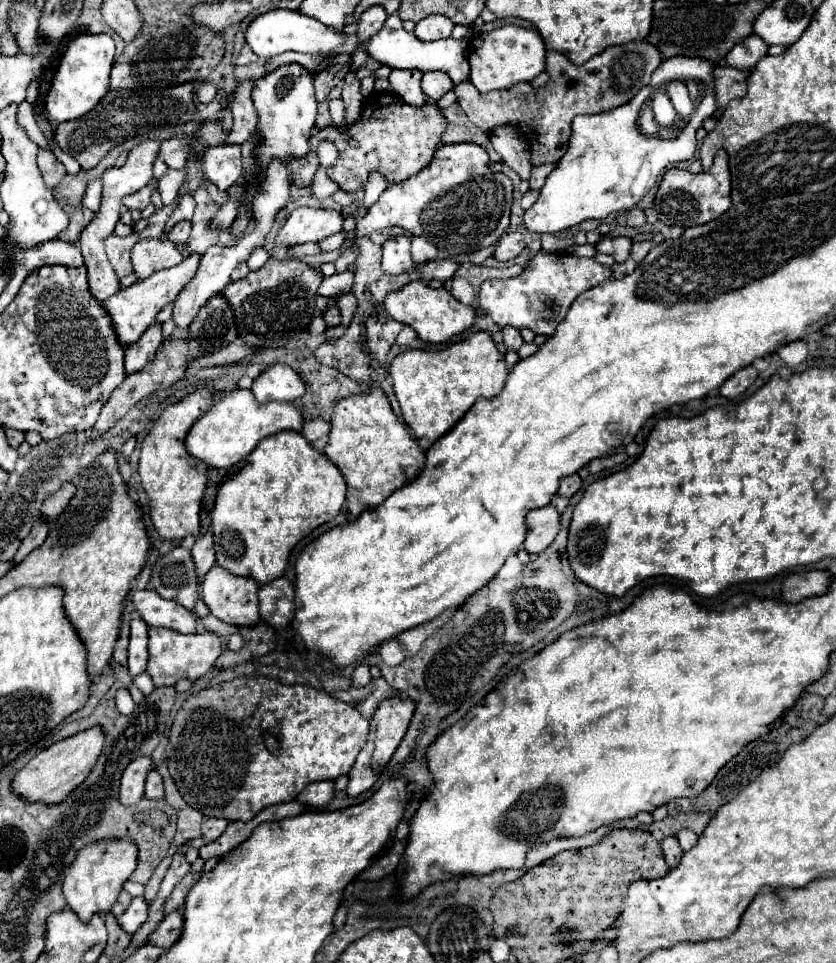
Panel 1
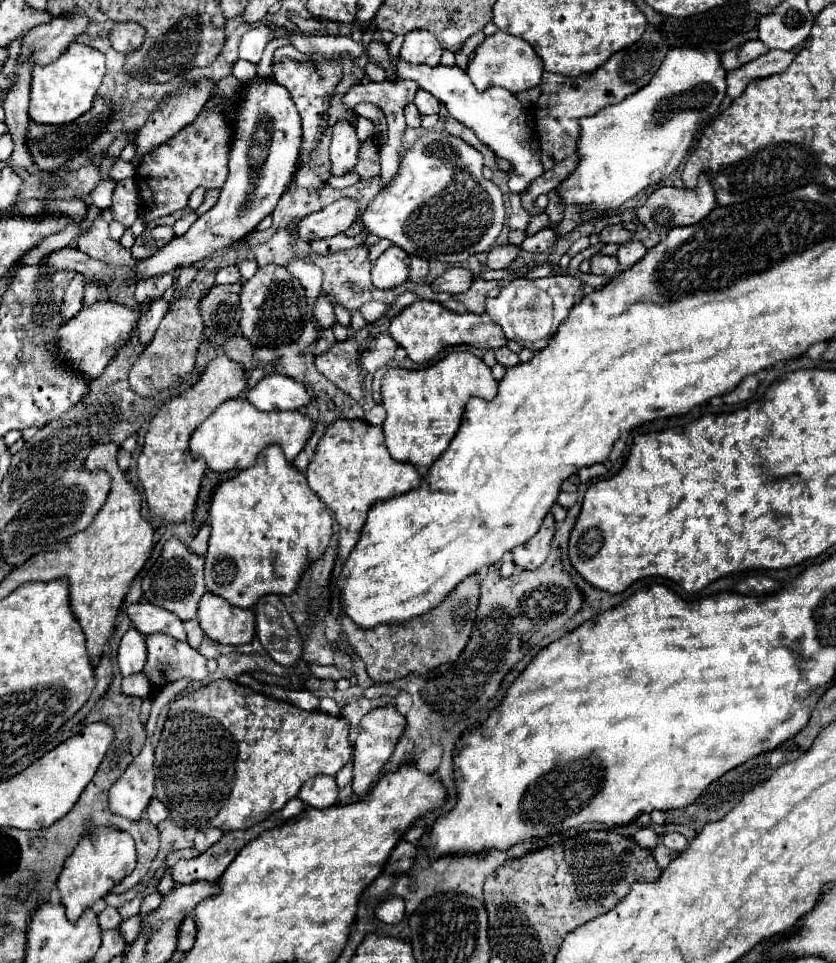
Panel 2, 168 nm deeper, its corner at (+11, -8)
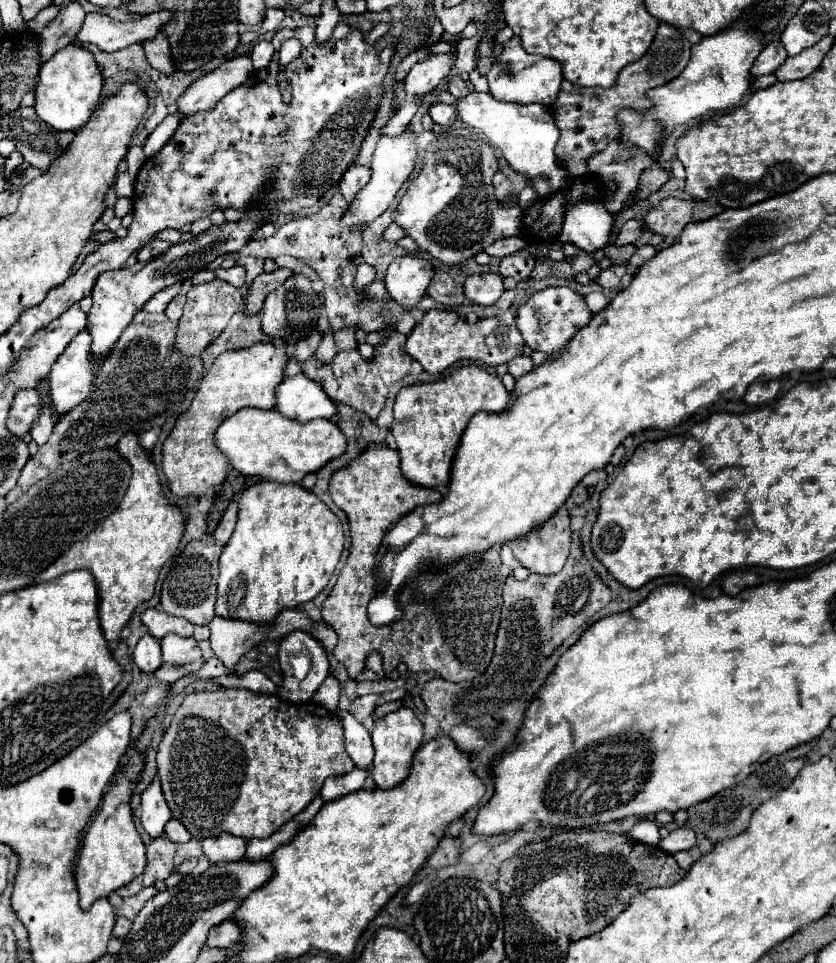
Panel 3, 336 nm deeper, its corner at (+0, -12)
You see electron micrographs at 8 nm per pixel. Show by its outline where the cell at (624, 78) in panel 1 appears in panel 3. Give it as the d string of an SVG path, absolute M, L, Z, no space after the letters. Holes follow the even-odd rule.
M660 23L658 33L654 37L652 47L648 53L636 61L626 65L620 71L620 77L614 87L602 89L602 87L580 87L572 85L570 81L562 83L562 89L558 93L556 103L552 105L552 115L554 121L560 129L560 141L556 145L556 157L566 163L566 171L572 177L580 177L586 173L586 159L592 153L600 153L606 149L606 145L614 139L620 137L620 121L616 121L616 115L620 109L636 109L644 111L652 107L652 101L648 101L646 93L654 87L660 87L674 77L678 77L684 67L688 65L690 59L690 41L686 37L676 37L682 35L676 27Z

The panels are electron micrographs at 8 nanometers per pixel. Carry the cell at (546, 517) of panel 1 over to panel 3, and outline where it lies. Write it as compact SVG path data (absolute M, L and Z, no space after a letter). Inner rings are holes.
M560 507L548 521L544 521L544 525L532 529L528 537L520 537L520 541L508 541L508 547L512 549L514 557L532 573L540 573L540 575L558 573L564 567L570 553L570 517L566 507Z

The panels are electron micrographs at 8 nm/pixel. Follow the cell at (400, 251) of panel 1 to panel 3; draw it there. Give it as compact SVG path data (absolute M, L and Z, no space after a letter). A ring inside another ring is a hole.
M418 255L396 257L386 271L384 283L390 297L404 309L416 307L416 303L428 293L428 285L434 277L434 265Z

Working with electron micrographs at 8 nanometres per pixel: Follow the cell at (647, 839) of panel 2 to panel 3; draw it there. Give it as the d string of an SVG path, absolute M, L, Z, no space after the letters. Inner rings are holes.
M638 819L636 825L630 829L628 835L632 839L642 841L642 843L648 843L648 845L658 845L658 841L660 841L658 823L656 821L650 821L650 819Z

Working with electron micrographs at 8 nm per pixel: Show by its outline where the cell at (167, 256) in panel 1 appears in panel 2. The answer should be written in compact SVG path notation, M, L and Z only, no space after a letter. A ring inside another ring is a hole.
M165 273L161 277L149 277L149 281L137 281L135 285L135 299L137 303L151 303L159 299L171 285L175 273Z

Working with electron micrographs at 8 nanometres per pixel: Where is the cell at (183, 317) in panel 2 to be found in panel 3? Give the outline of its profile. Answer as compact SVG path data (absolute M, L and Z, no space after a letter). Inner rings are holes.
M212 279L208 283L194 285L194 289L188 291L188 301L184 305L184 315L178 321L178 349L180 353L192 357L194 353L200 355L228 325L230 317L240 309L240 303L244 299L242 289L228 285L226 281Z

